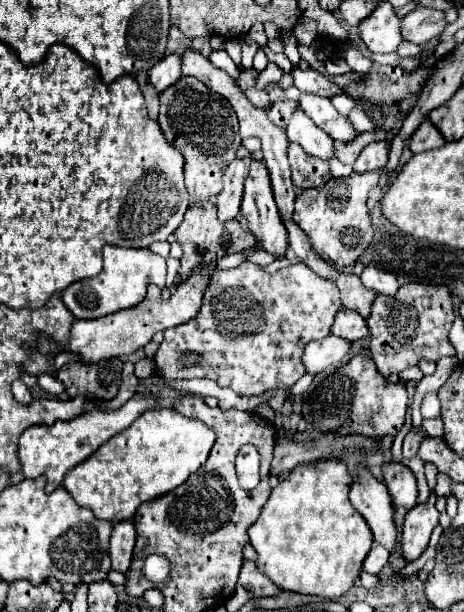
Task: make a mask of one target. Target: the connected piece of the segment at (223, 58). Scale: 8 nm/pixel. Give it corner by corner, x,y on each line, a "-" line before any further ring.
212,49
212,51
210,51
210,55
208,55
208,59
210,59
210,63
212,63
214,67
218,67
218,69
226,71
232,79
236,79
236,77
238,77
240,69
238,69
238,65
230,59
230,55
228,55
224,49

